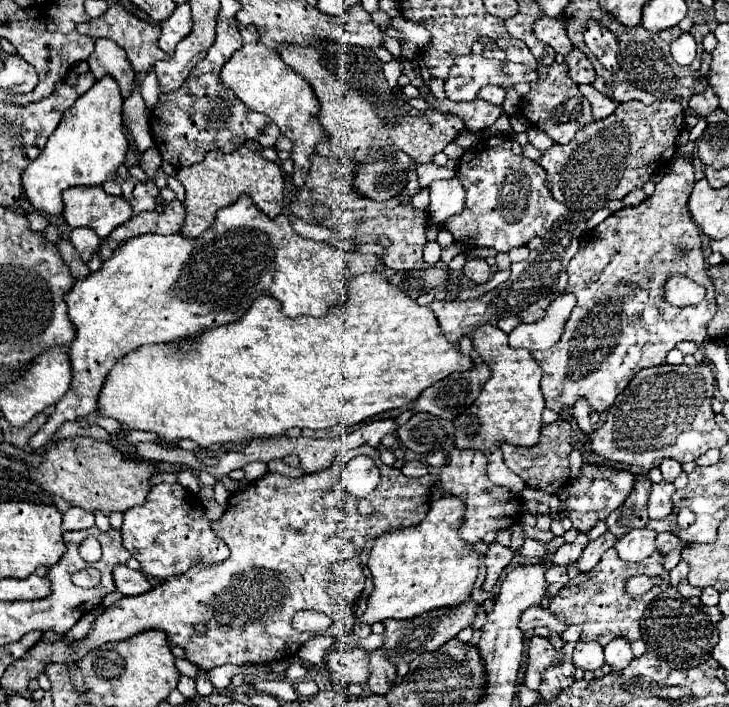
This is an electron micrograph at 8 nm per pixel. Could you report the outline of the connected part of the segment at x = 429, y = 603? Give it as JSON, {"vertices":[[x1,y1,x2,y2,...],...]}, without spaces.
{"vertices":[[445,494,439,500,431,502,431,508,421,524,399,528,393,532,383,532,381,536,377,536,367,562,375,586,371,596,367,598,367,612,357,620,371,626,373,622,383,622,387,618,415,618,435,608,453,608,467,600,479,572,479,554,475,550,475,544,461,540,459,530,463,522,465,504,461,504,461,500,457,500,455,496]]}

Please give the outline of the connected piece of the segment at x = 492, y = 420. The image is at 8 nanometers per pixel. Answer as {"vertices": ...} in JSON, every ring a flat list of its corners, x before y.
{"vertices":[[483,324,473,334,473,350,483,358,483,362,491,370,491,378,483,384,477,400,459,416,455,416,455,446,471,448,483,452,488,459,487,476,493,484,501,484,509,488,515,496,521,496,525,490,525,482,515,476,504,463,499,444,519,444,533,446,539,440,541,432,541,412,545,408,543,394,539,390,541,368,533,360,529,350,511,348,507,342,507,334,499,330,495,324]]}

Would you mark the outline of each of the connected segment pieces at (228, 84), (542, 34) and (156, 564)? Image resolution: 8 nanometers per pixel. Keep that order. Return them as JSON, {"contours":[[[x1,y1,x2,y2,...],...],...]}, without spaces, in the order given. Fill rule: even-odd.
{"contours":[[[253,25,240,30,243,38,243,48,237,50,223,66,221,70,221,84,229,90,233,90,239,100,255,112,267,114,281,130,285,138,289,138,293,144,299,142,299,152,305,150,305,168,295,168,293,182,295,186,301,186,307,170,309,170,309,156,315,152,315,144,321,142,321,126,317,122,317,114,320,104,313,89,301,76,297,76,281,58,269,50,260,40,260,36]],[[543,14,543,16,535,22,535,26,533,26,533,34,535,34,541,42,549,44,549,46,551,46,555,52,559,52,559,54,569,54,569,50,573,48,571,40,567,38,565,24,563,24,561,20,557,20,557,18,549,18,549,16]],[[157,484,147,494,147,502,123,514,123,544,141,562,141,572,157,580,183,576,193,566,213,566,229,558,229,548,211,530,197,496,181,484]]]}

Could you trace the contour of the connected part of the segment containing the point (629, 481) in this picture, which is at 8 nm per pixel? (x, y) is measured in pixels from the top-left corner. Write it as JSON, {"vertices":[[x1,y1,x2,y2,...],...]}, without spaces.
{"vertices":[[583,462,581,476,569,480,569,484,565,486,567,498,563,502,565,504,563,512,579,532,587,532,587,530,591,530,591,526,597,520,605,520,609,516,609,512,613,512,617,506,621,506,625,502,625,498,629,496,631,488,633,488,633,480,635,480,635,476,629,470,617,470,617,468,609,468,609,466]]}

